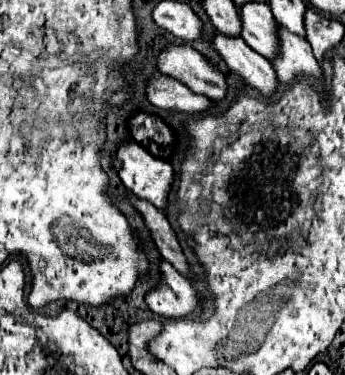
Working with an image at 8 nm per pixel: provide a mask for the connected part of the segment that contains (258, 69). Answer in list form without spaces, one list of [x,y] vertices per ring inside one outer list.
[[[218,34],[214,38],[214,46],[226,60],[228,68],[238,72],[250,86],[258,88],[266,98],[276,94],[278,76],[274,74],[274,66],[270,66],[270,60],[262,58],[262,54],[250,50],[242,38],[228,38]]]

